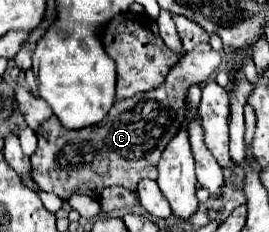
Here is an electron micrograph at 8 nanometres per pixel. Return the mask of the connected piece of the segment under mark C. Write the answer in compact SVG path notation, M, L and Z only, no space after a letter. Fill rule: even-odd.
M201 42L169 70L159 88L115 102L107 116L95 126L67 130L51 116L37 132L39 148L31 156L33 180L41 190L53 192L61 200L67 200L71 194L97 196L107 186L125 186L135 192L141 178L155 180L159 156L185 120L187 88L195 82L205 82L219 66L221 54L207 42Z

